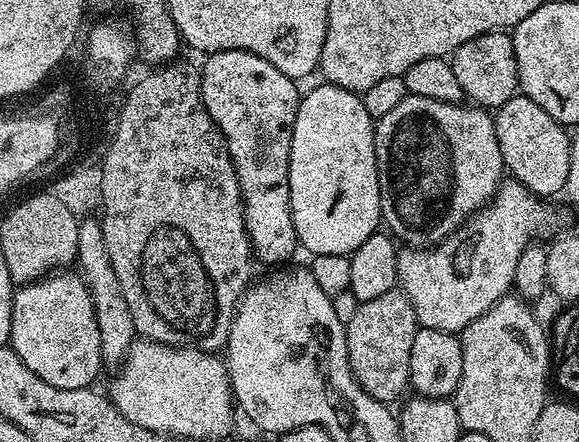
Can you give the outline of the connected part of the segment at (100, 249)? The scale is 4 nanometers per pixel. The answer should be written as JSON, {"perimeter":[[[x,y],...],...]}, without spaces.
{"perimeter":[[[96,217],[78,221],[79,248],[77,249],[76,269],[85,280],[91,300],[95,304],[95,320],[99,324],[99,340],[101,341],[101,360],[106,367],[116,367],[129,353],[138,337],[135,324],[131,320],[131,308],[127,308],[127,300],[123,297],[123,287],[115,277],[115,267],[111,265],[111,256],[107,256],[107,244],[103,244],[103,228]]]}

